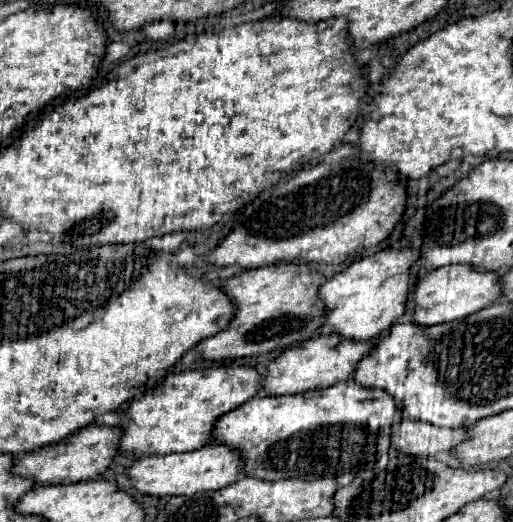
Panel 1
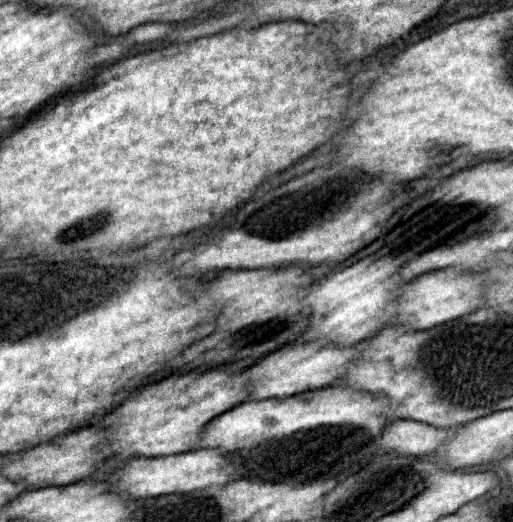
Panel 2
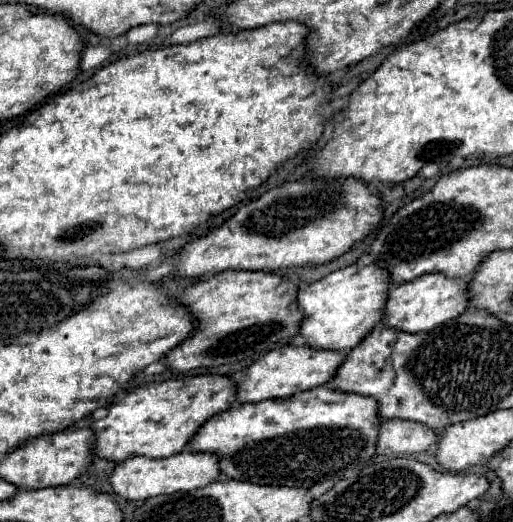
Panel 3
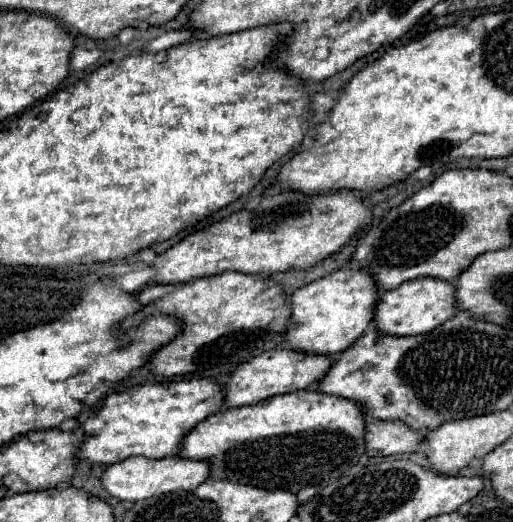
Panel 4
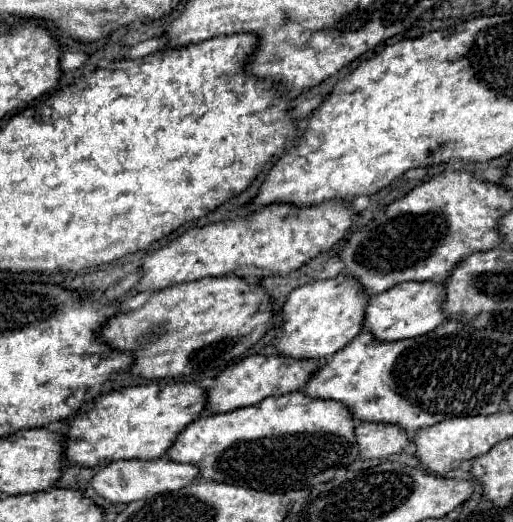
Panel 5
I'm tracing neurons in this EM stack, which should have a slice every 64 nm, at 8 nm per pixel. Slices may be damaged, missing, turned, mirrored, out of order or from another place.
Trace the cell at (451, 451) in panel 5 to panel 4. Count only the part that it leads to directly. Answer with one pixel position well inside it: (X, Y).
(454, 445)

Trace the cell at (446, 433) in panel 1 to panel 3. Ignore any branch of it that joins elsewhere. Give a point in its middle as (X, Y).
(396, 437)

